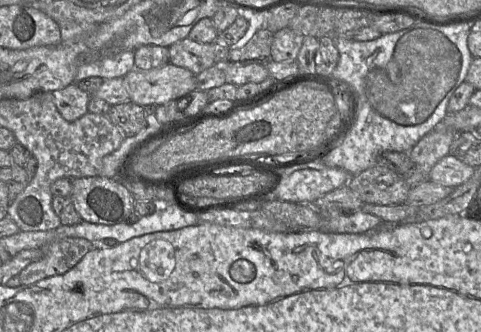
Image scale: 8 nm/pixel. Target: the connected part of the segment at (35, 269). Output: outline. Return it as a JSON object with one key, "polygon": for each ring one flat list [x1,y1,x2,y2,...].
{"polygon":[[65,237,47,244,43,257,24,268,19,274,22,285,31,285,54,275,64,274,74,267,93,247,82,237]]}

